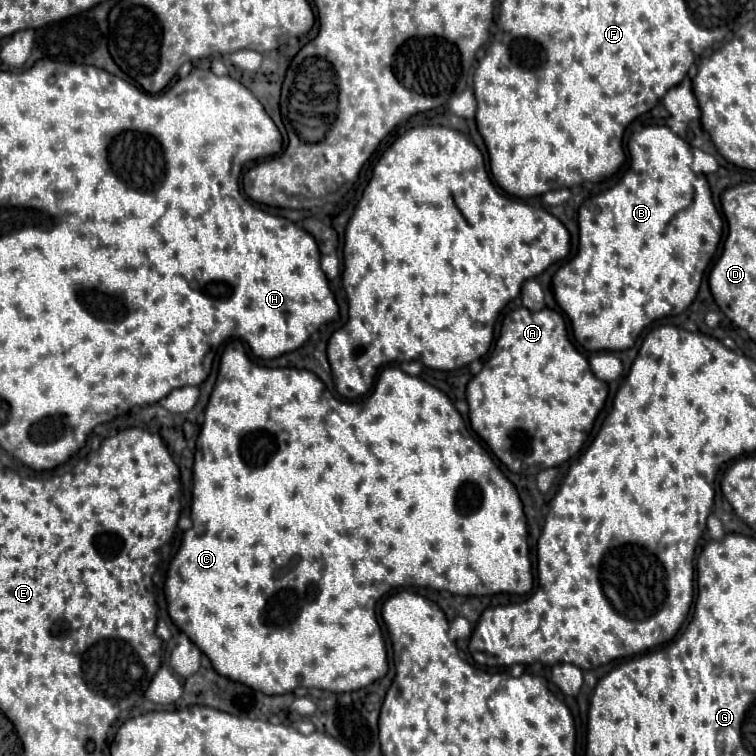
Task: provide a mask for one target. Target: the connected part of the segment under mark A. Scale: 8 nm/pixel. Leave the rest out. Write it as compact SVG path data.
M517 308L505 314L493 354L485 362L483 370L467 384L469 420L473 432L511 472L525 476L539 474L541 470L555 468L573 458L589 438L605 398L607 382L599 380L591 372L587 358L581 356L569 342L563 316L549 308L539 312Z

